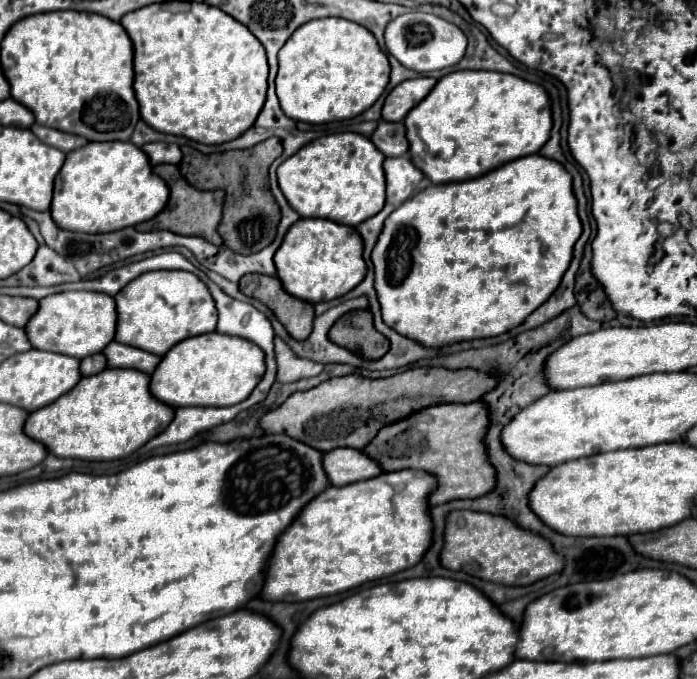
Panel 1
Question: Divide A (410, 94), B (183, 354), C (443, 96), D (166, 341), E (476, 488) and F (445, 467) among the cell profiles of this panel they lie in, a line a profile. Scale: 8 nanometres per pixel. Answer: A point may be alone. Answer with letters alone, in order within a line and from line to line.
A
B
C
D
E F

